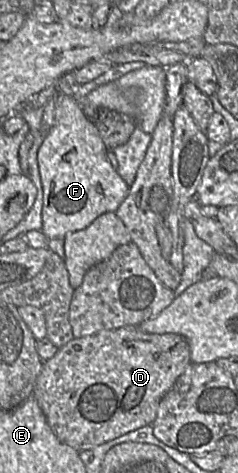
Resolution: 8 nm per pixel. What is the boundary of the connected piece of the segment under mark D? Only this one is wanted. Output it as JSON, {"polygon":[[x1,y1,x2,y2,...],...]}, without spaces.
{"polygon":[[136,325,125,326,113,330,100,331,81,338,73,338,64,346,58,348,56,354,51,359,43,363,43,367,35,384,33,395,36,398,41,410,43,411,49,426,58,439,62,443,80,452,97,447,131,431,152,424,157,416,157,410,160,401,174,386,178,378,184,373,188,365,191,363,189,344,187,340,179,334,145,333,141,331,140,328]]}

